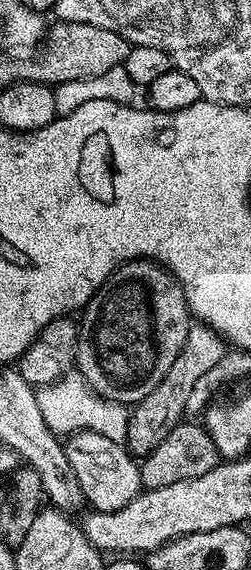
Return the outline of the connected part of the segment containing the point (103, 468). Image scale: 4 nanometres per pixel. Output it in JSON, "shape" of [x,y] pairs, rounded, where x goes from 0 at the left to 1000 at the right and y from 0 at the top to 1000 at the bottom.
{"shape":[[[335,754],[275,763],[255,781],[267,809],[371,896],[446,900],[526,881],[570,861],[554,812],[490,777]]]}

